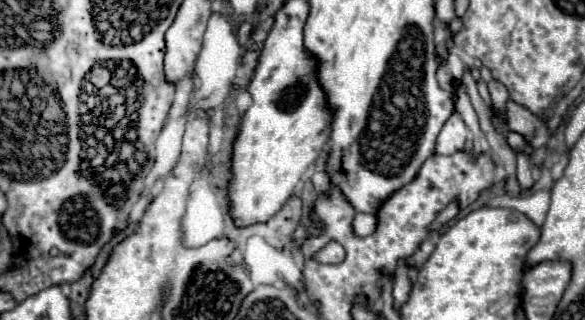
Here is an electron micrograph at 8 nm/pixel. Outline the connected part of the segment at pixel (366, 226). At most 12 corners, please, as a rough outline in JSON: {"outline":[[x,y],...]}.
{"outline":[[357,214],[357,236],[371,236],[377,228],[375,214]]}

